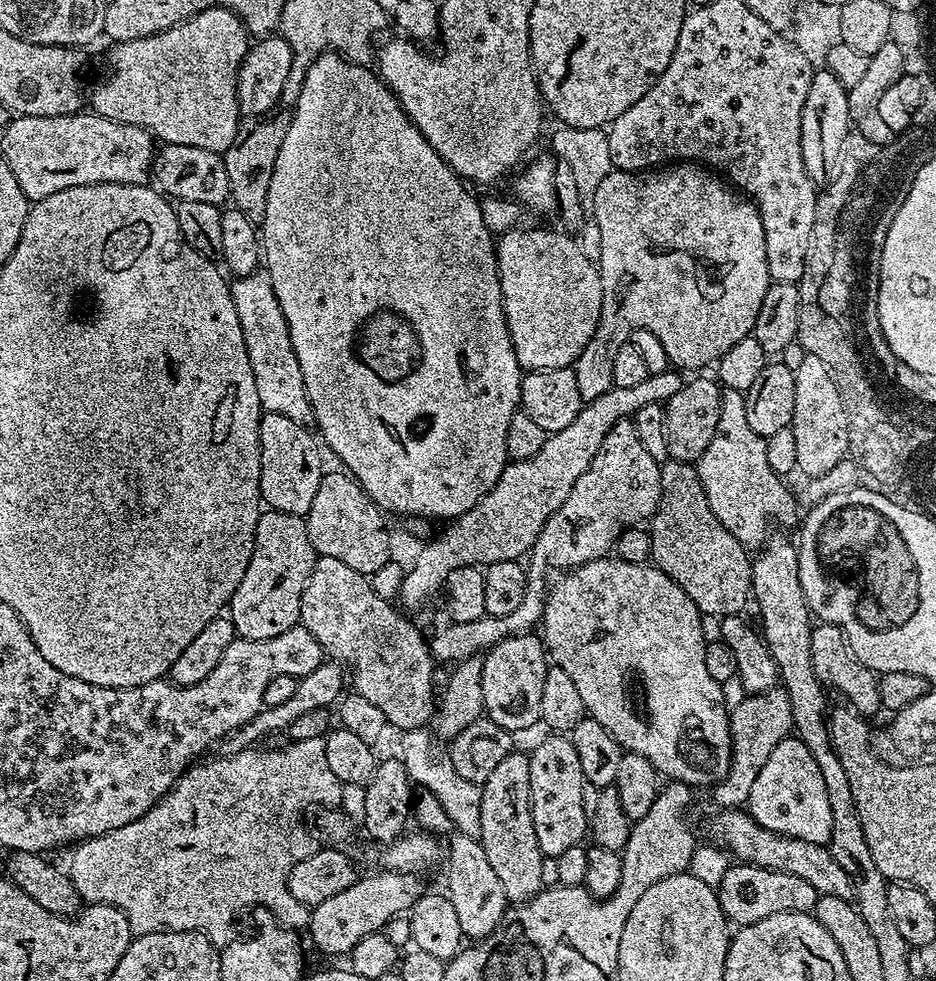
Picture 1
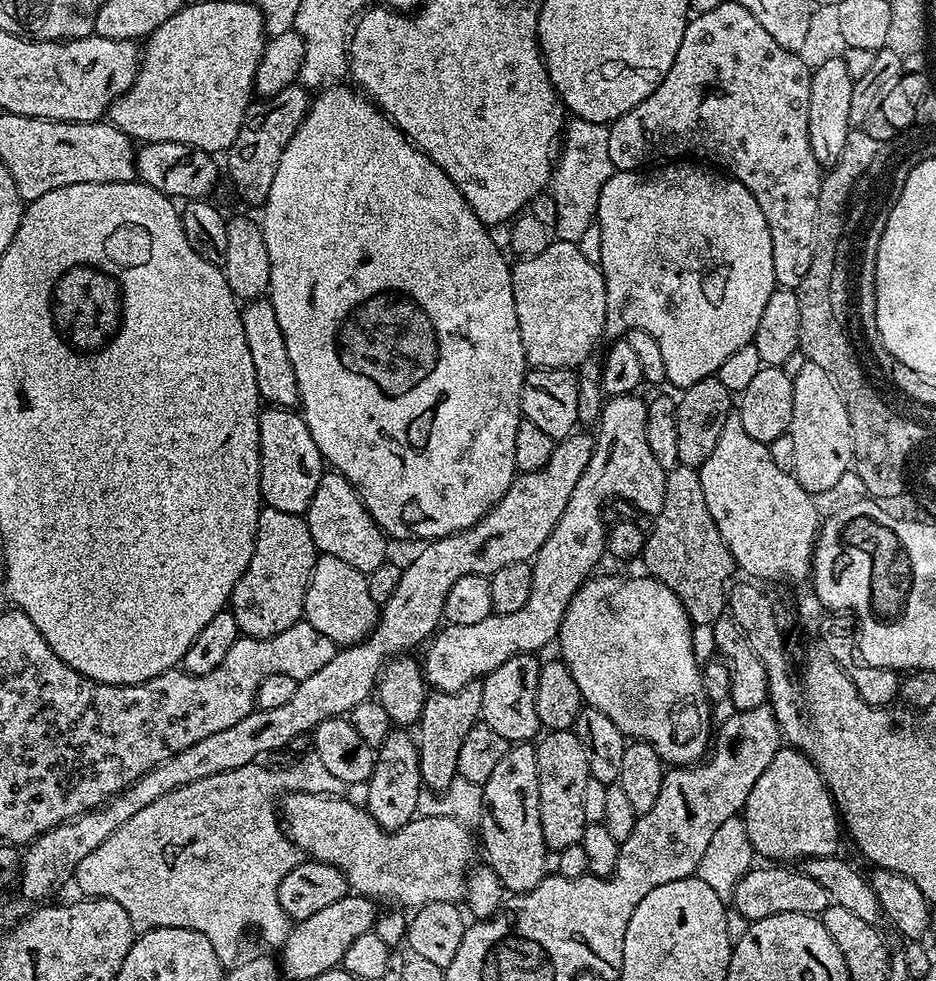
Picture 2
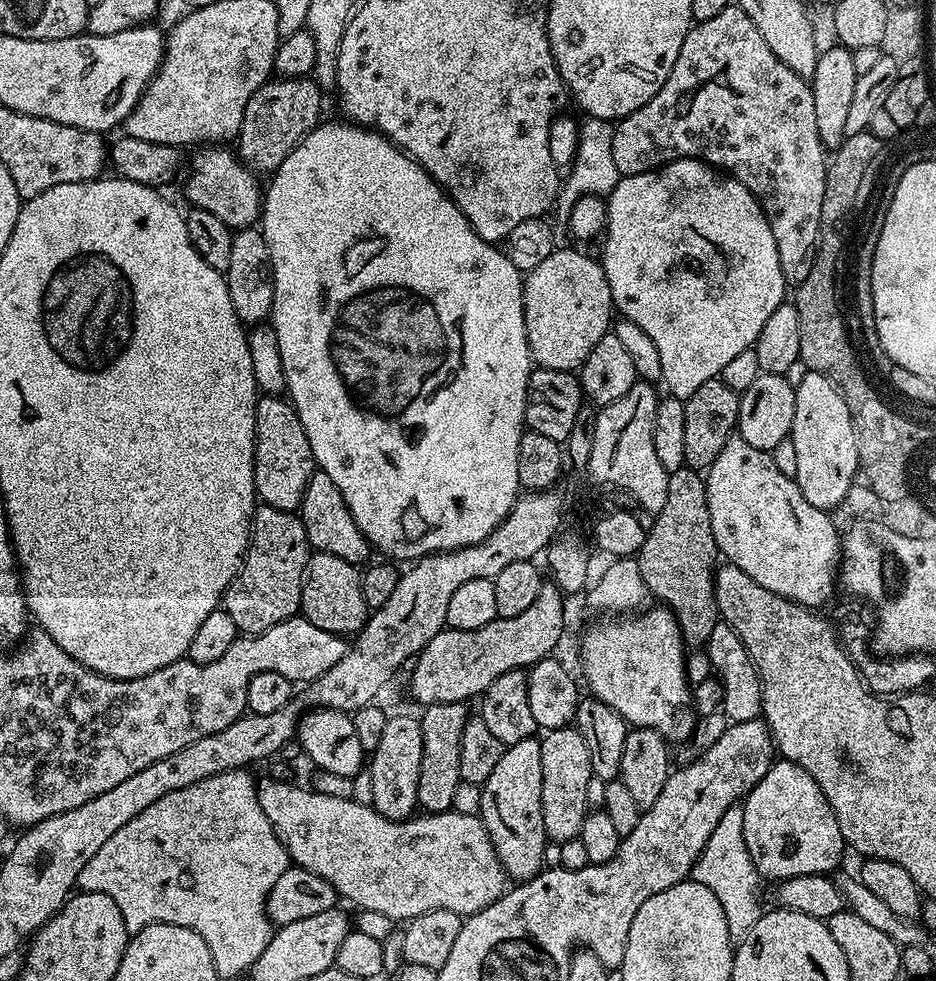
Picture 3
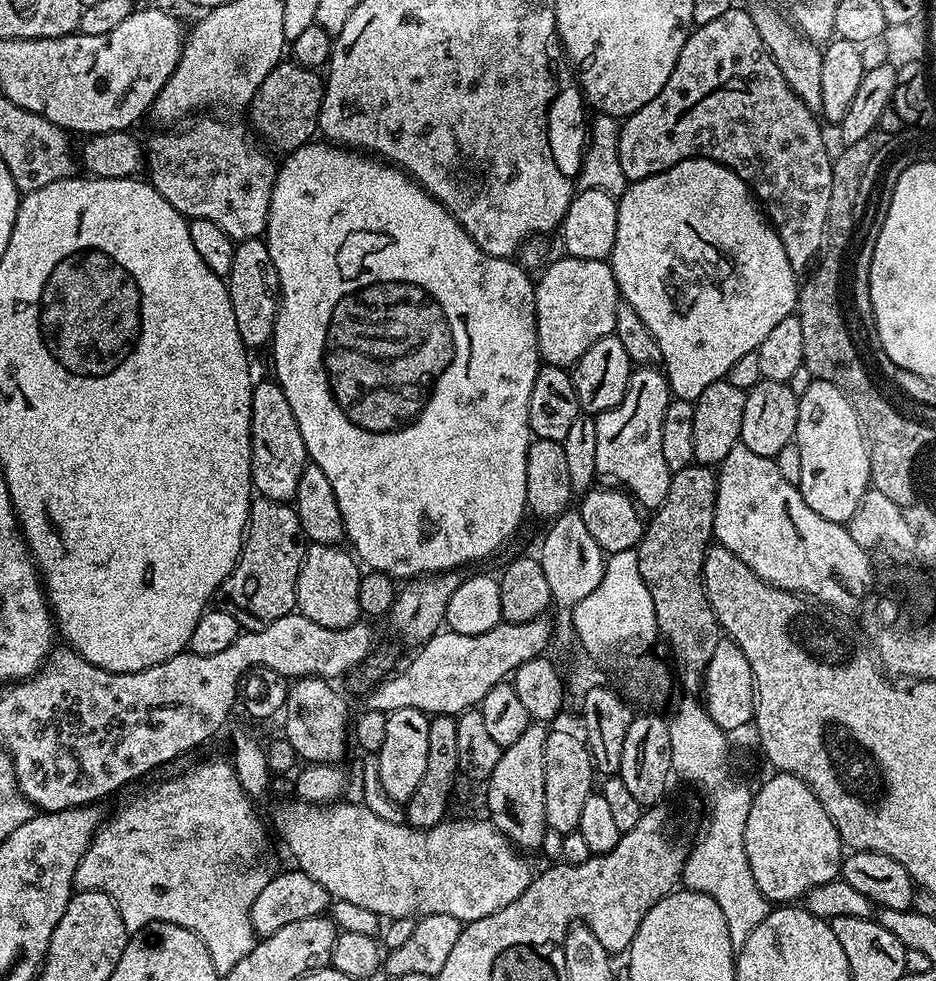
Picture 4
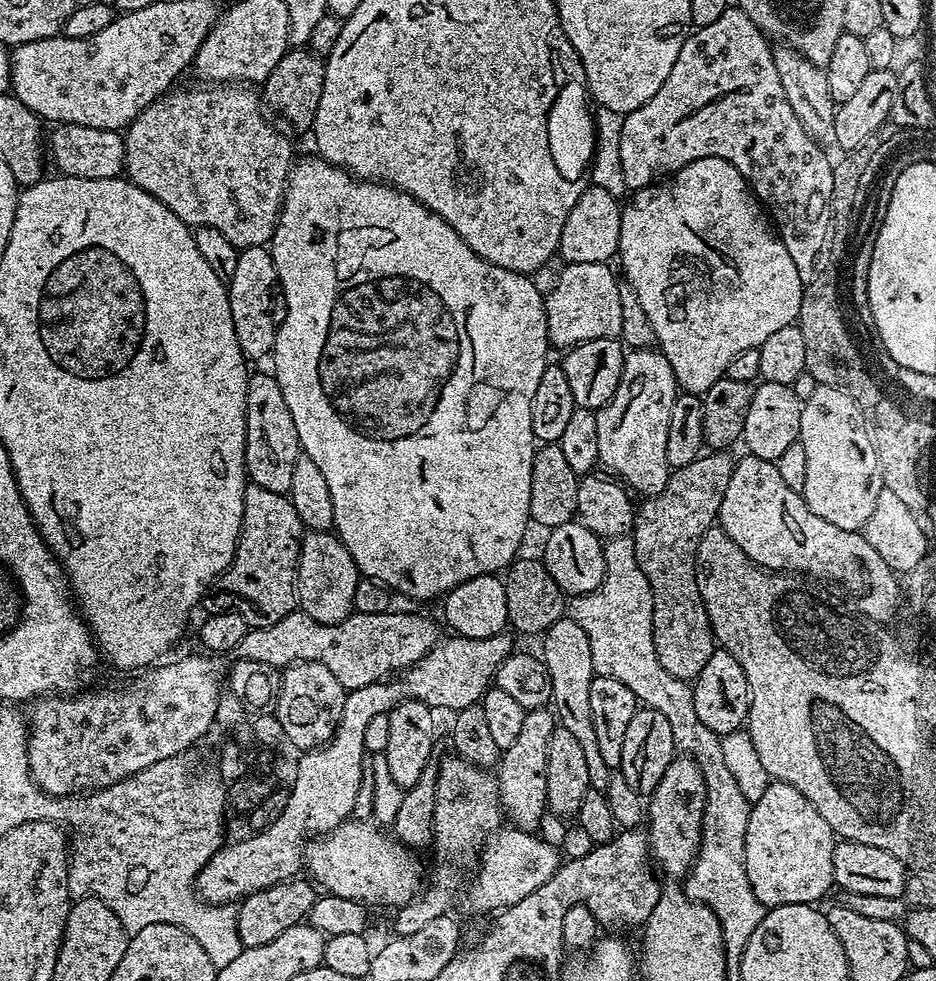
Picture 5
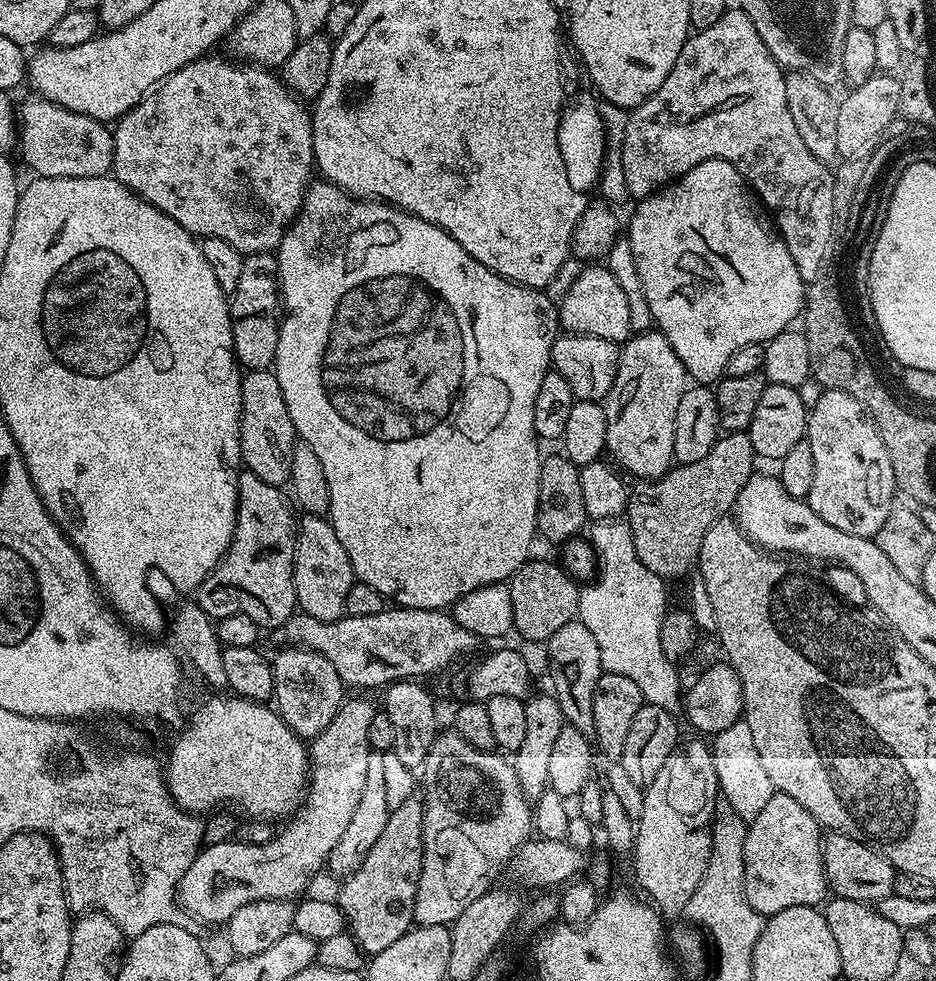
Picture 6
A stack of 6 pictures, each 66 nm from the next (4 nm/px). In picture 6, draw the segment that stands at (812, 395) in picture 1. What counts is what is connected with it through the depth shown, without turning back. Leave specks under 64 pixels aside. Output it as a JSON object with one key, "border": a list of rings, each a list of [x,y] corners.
{"border":[[[825,390],[808,413],[806,439],[810,442],[811,453],[814,454],[814,482],[811,483],[810,494],[806,497],[814,514],[818,514],[822,522],[830,522],[830,526],[846,530],[846,534],[875,538],[878,530],[882,530],[882,522],[886,522],[886,518],[892,513],[892,495],[897,495],[898,489],[890,454],[865,407],[842,390]]]}

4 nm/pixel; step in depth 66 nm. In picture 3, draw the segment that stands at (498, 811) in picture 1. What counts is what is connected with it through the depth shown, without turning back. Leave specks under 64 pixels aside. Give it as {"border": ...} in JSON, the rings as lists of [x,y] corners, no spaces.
{"border":[[[529,738],[522,742],[514,742],[505,747],[502,758],[498,758],[498,766],[494,766],[490,778],[480,789],[480,810],[478,813],[484,821],[486,830],[490,834],[490,842],[504,867],[505,877],[513,881],[523,882],[534,878],[545,867],[543,862],[543,848],[549,842],[544,833],[542,822],[542,746],[540,740]]]}

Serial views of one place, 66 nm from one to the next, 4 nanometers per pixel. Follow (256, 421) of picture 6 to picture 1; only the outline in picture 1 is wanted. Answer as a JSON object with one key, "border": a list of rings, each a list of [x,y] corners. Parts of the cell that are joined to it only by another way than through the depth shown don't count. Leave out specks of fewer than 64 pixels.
{"border":[[[264,412],[260,418],[260,499],[273,512],[285,512],[295,516],[307,517],[310,506],[314,502],[314,494],[318,490],[318,482],[322,482],[326,465],[320,457],[322,444],[315,435],[308,433],[309,429],[303,424],[285,418],[282,414]]]}

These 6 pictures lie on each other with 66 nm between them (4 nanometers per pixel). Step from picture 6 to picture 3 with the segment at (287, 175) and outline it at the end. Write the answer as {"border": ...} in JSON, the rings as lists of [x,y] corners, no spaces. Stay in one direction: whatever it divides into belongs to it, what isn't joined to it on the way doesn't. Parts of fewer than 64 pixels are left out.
{"border":[[[204,146],[197,152],[200,153],[193,158],[188,181],[184,184],[187,203],[193,208],[210,210],[210,214],[222,218],[230,229],[253,227],[262,216],[261,177],[249,169],[231,147]]]}

